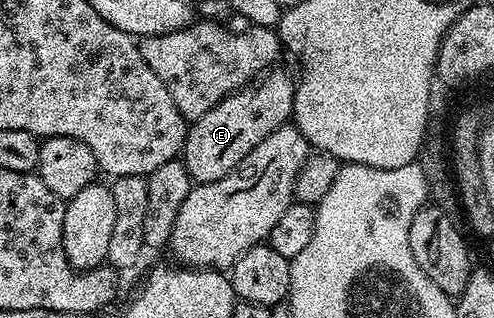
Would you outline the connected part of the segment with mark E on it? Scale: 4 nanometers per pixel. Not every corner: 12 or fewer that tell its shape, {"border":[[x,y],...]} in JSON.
{"border":[[278,70],[189,124],[180,158],[220,181],[291,122],[296,83]]}

